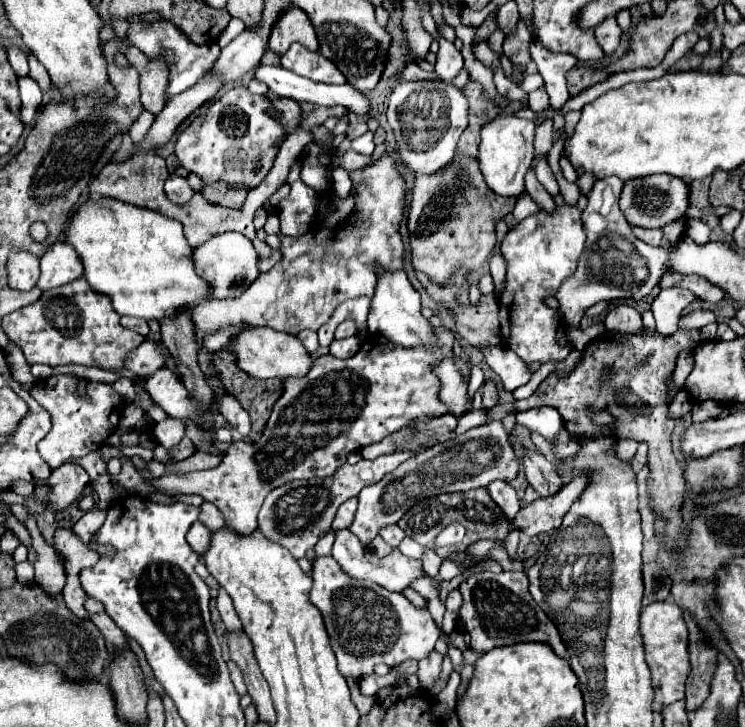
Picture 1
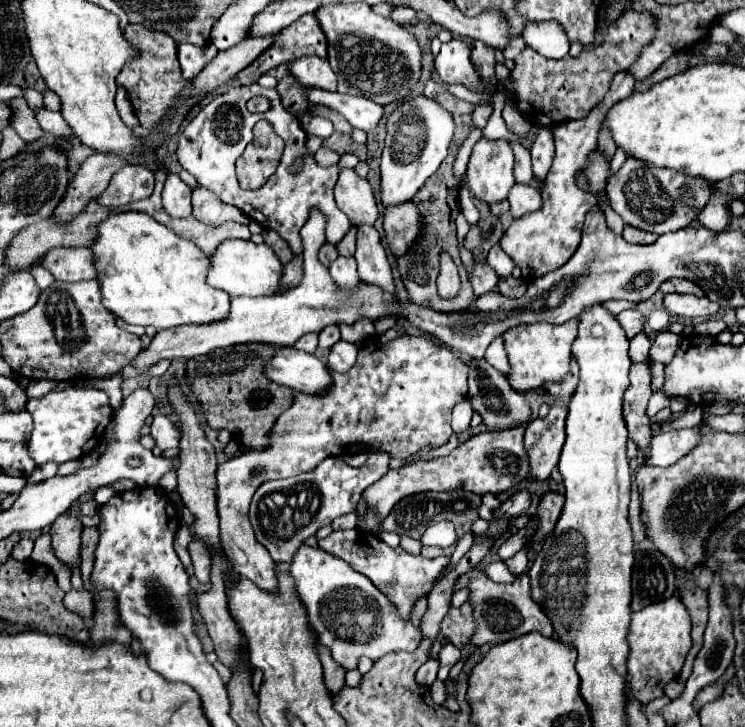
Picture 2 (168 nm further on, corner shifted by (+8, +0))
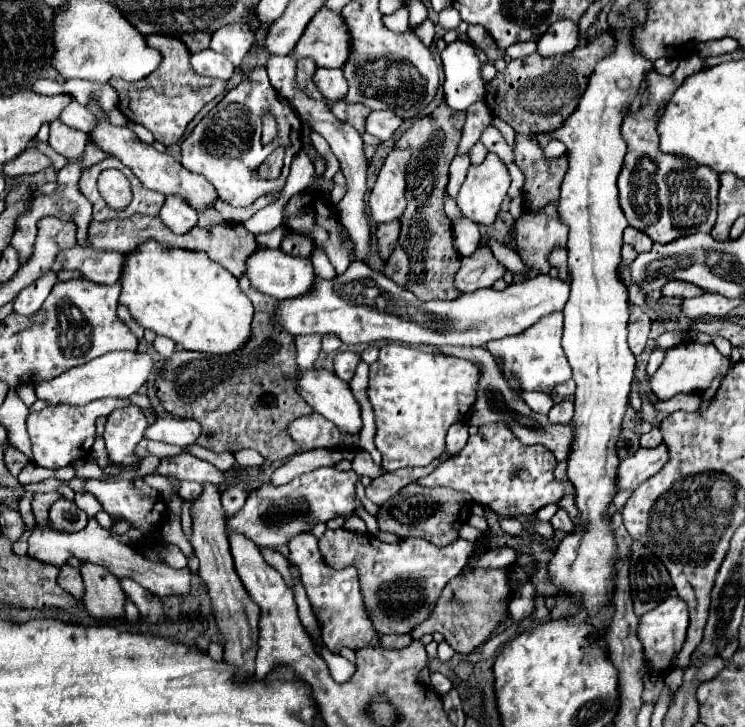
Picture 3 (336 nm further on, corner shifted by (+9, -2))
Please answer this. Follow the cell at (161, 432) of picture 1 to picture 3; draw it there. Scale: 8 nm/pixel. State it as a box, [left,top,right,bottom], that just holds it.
[144,418,200,446]

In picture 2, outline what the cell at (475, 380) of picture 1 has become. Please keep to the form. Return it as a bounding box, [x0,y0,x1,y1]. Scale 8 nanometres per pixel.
[453,400,473,432]

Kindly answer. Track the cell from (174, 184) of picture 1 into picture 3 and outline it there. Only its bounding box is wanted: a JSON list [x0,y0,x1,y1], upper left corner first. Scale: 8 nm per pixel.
[160,196,198,234]

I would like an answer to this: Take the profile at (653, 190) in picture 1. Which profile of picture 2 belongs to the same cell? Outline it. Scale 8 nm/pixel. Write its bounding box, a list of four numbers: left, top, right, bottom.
[605,158,711,236]

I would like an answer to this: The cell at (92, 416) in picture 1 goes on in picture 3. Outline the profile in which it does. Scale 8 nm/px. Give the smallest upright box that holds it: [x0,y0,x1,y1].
[28,398,130,468]

